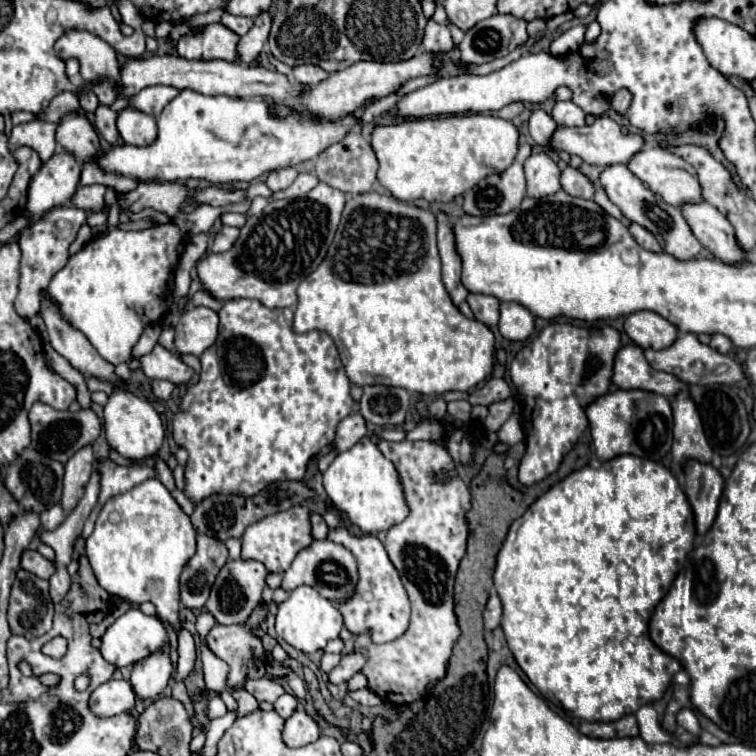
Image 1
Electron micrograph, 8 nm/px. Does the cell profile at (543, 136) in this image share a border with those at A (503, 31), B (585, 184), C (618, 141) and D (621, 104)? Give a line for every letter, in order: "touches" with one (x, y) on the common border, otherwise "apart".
A: apart
B: apart
C: touches (550, 137)
D: apart

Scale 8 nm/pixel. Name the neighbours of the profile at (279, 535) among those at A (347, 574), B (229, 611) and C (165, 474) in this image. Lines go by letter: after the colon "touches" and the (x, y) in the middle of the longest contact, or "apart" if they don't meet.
A: touches (296, 555)
B: touches (256, 560)
C: apart

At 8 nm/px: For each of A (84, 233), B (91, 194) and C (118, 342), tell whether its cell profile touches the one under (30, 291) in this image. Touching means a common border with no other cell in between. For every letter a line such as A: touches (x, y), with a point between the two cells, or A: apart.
A: touches (74, 239)
B: touches (79, 207)
C: touches (56, 272)

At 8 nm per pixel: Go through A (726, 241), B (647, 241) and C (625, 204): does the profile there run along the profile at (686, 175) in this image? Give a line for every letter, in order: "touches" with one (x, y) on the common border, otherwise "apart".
A: touches (691, 202)
B: apart
C: touches (639, 179)

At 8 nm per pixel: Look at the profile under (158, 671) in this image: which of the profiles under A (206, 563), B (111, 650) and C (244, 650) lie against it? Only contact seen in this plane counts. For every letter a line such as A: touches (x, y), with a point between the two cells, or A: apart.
A: apart
B: touches (148, 655)
C: apart

